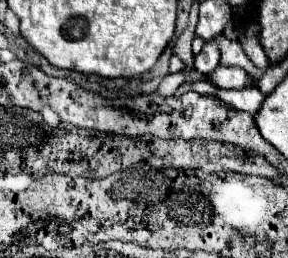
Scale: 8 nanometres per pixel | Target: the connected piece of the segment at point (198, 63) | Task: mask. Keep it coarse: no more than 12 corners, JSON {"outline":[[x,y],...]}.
{"outline":[[214,39],[204,43],[194,67],[210,73],[220,63],[220,47]]}

